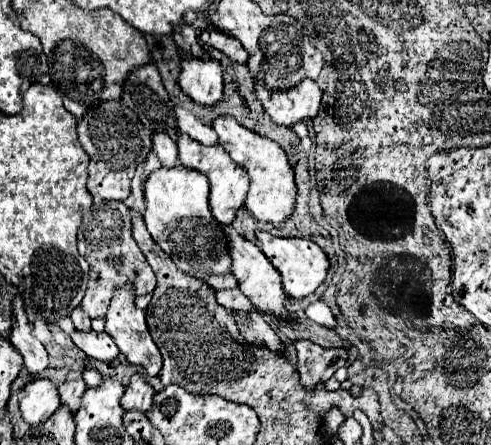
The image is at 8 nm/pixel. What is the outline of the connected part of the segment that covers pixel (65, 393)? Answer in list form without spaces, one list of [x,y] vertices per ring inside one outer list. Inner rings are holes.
[[[78,379],[78,381],[66,381],[64,385],[58,387],[62,405],[68,407],[68,411],[70,411],[72,415],[74,415],[76,409],[80,409],[80,397],[84,395],[86,389],[88,389],[88,387],[86,387],[84,379]]]

